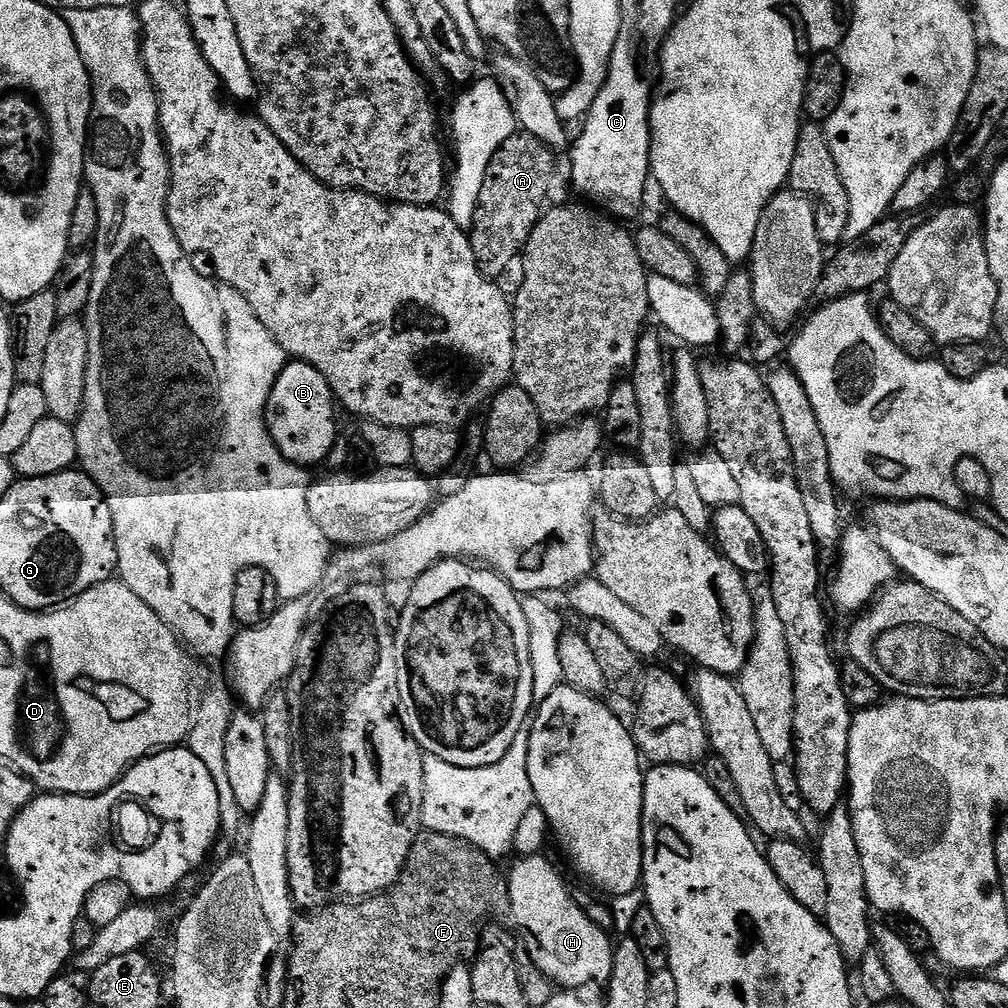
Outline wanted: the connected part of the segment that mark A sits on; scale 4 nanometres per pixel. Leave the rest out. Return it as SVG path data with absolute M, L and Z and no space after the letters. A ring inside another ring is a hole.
M517 132L494 154L486 170L473 226L468 231L479 270L488 279L499 279L523 253L524 245L544 213L544 202L556 168L555 158L552 149L525 132Z

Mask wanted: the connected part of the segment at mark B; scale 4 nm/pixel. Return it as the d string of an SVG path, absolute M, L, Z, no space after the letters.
M292 360L285 363L272 387L270 407L266 412L268 432L278 451L290 463L301 466L320 464L323 460L325 463L331 457L338 439L336 412L338 408L326 378L322 378L314 366L301 360Z

